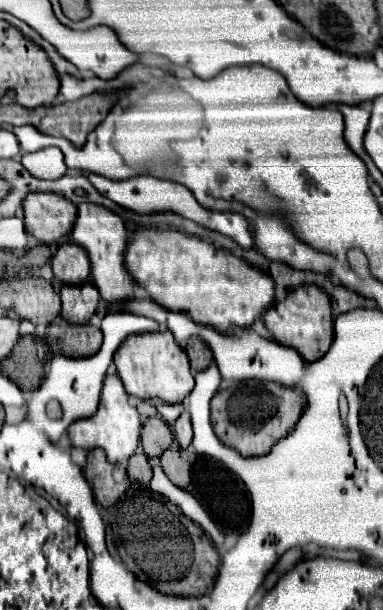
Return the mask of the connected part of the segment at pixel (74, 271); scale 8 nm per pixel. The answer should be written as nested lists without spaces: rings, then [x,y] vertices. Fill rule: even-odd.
[[[65,242],[51,258],[51,268],[55,280],[63,284],[81,284],[83,280],[89,278],[87,252],[83,252],[83,248],[79,248],[73,242]]]

